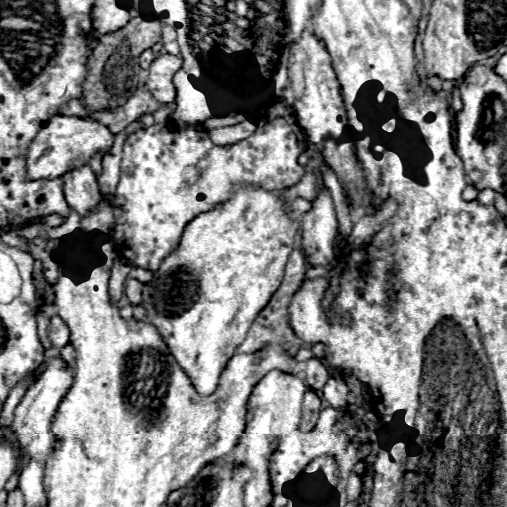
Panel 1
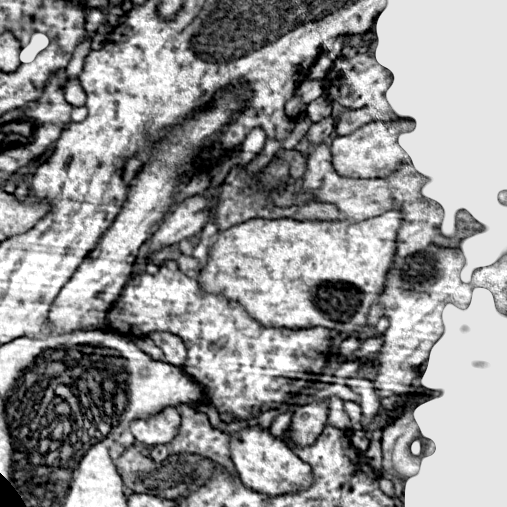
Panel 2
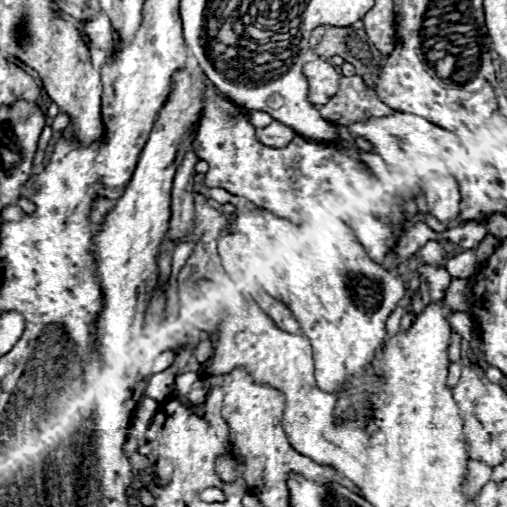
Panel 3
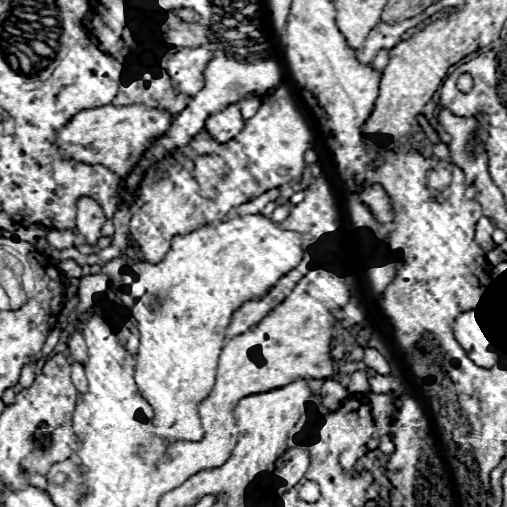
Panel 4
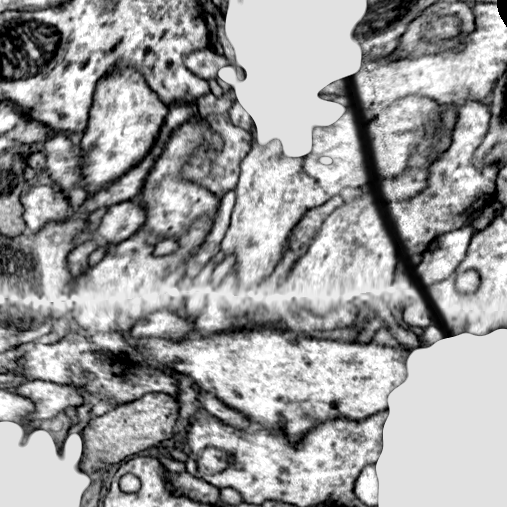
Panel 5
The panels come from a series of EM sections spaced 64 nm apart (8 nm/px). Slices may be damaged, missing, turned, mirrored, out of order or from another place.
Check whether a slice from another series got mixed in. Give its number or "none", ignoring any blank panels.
none

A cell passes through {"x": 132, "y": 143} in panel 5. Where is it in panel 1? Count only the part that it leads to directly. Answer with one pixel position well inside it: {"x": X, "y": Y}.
{"x": 64, "y": 142}

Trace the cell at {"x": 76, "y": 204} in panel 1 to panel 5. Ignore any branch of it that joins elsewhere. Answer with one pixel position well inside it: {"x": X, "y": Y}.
{"x": 206, "y": 63}

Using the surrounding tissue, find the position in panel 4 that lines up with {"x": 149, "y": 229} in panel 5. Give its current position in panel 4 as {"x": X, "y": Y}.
{"x": 226, "y": 151}

